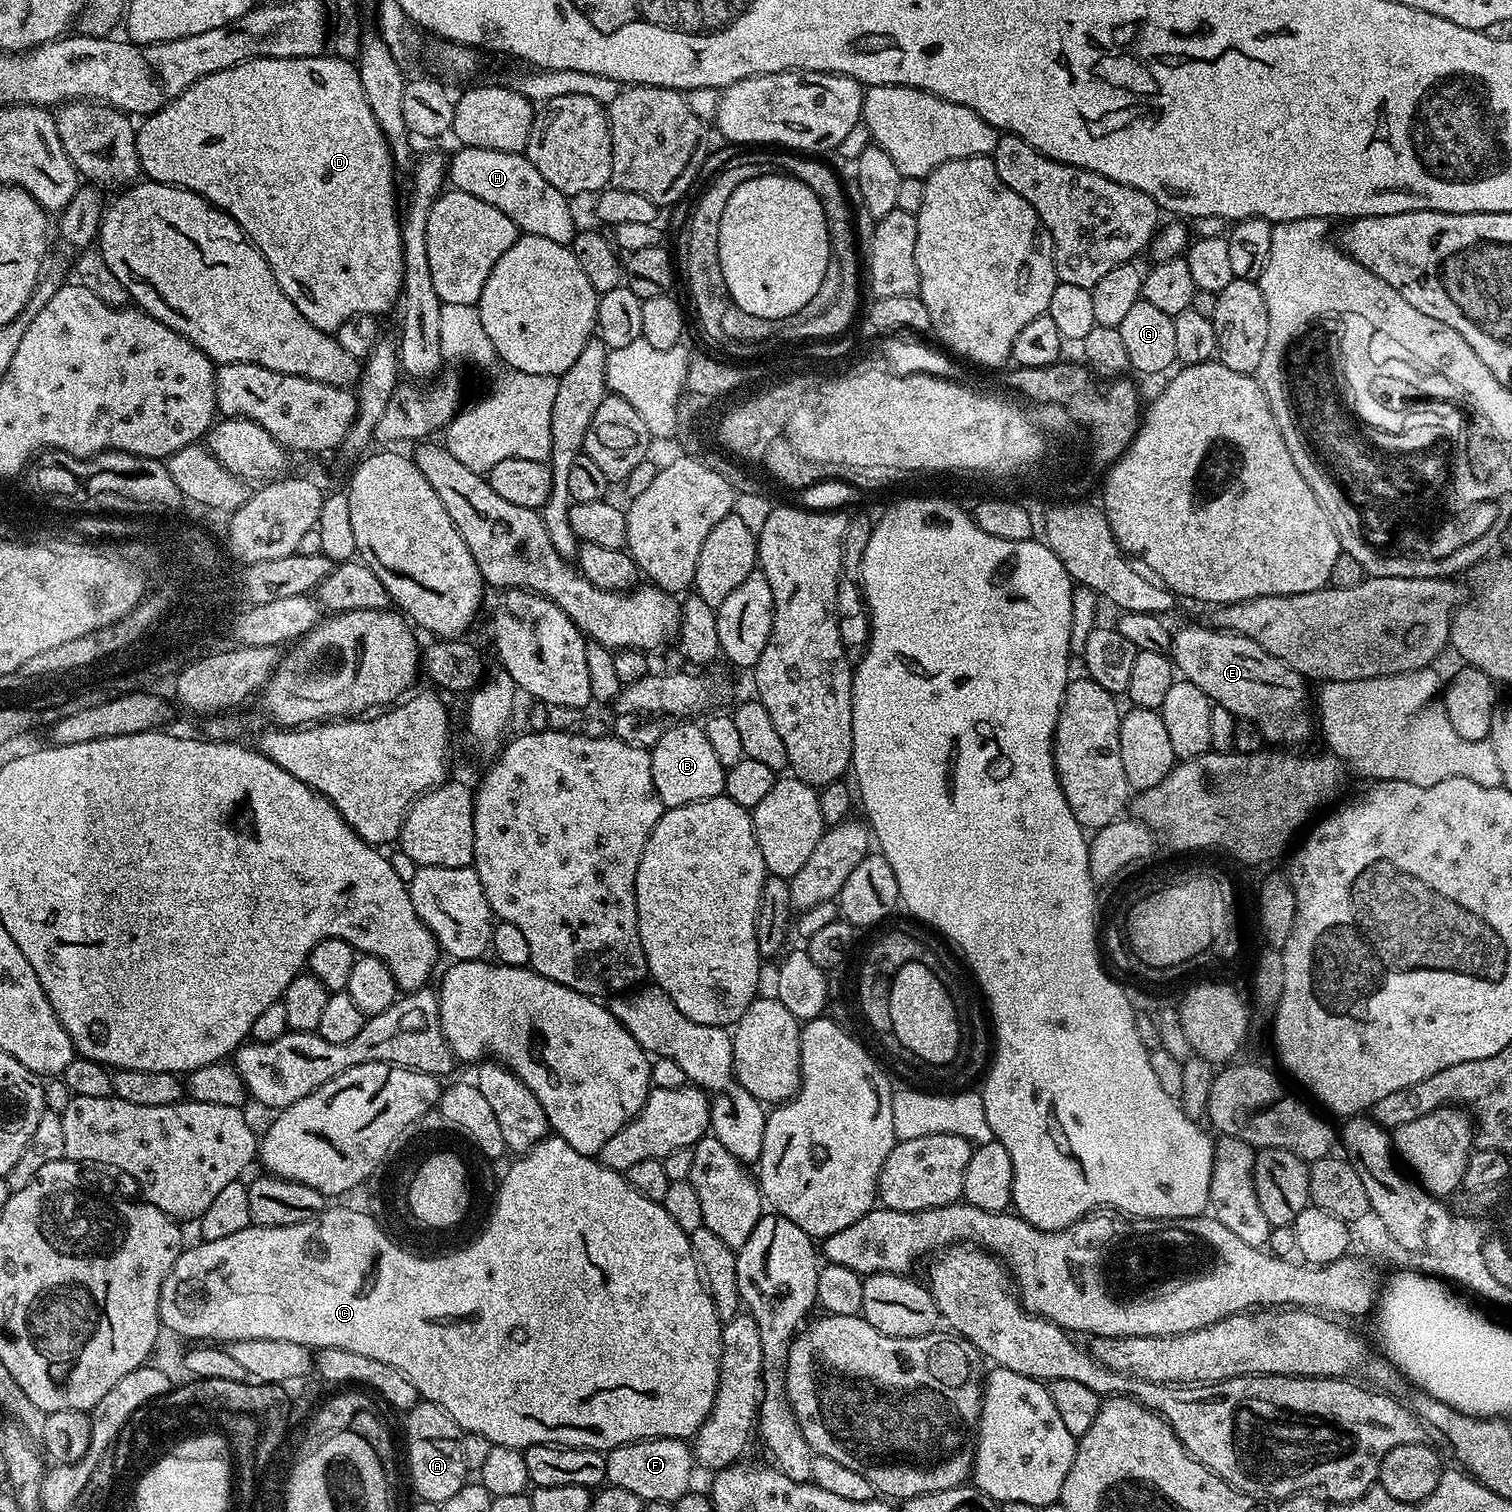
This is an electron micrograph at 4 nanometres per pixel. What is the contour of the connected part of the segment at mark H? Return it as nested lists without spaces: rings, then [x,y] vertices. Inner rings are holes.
[[[465,147],[459,151],[447,161],[447,183],[455,191],[474,194],[474,198],[490,202],[490,206],[502,210],[506,218],[513,220],[521,233],[571,245],[578,225],[568,205],[571,204],[569,197],[542,178],[542,174],[538,174],[536,167],[528,161],[527,155]]]

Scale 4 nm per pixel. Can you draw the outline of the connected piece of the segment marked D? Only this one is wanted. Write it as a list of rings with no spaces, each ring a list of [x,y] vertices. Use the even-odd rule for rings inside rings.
[[[335,54],[295,56],[294,58],[262,58],[257,56],[255,60],[247,60],[241,64],[230,66],[226,70],[218,70],[214,74],[206,74],[202,78],[198,78],[179,98],[171,100],[165,108],[151,113],[145,120],[148,121],[142,126],[139,125],[136,133],[136,149],[138,150],[138,158],[140,159],[143,175],[149,180],[158,181],[159,184],[177,184],[179,188],[188,188],[191,192],[197,192],[205,200],[210,201],[214,207],[221,208],[227,216],[232,217],[236,225],[243,230],[245,237],[255,244],[258,251],[264,255],[270,270],[274,274],[274,278],[278,282],[278,286],[284,291],[286,298],[290,298],[290,302],[294,302],[294,306],[298,306],[298,310],[306,318],[306,322],[318,326],[318,330],[334,334],[338,330],[338,326],[342,326],[342,322],[347,320],[349,316],[379,317],[381,315],[380,312],[388,312],[391,308],[393,311],[397,307],[403,290],[403,240],[400,237],[402,216],[398,210],[396,213],[396,175],[398,175],[398,172],[392,162],[392,151],[388,149],[386,138],[374,118],[374,110],[370,110],[370,102],[366,102],[366,94],[362,90],[362,82],[360,81],[359,67],[351,59],[341,58]]]

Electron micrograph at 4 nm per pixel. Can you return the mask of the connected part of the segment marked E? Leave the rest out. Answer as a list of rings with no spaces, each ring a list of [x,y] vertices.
[[[1184,624],[1180,629],[1173,631],[1170,636],[1170,659],[1174,665],[1175,671],[1179,673],[1183,679],[1188,680],[1194,686],[1198,686],[1198,690],[1202,690],[1207,699],[1212,704],[1221,704],[1226,710],[1230,710],[1232,715],[1237,718],[1243,718],[1254,722],[1254,726],[1260,733],[1263,734],[1265,741],[1274,743],[1276,746],[1300,746],[1303,740],[1308,740],[1312,736],[1312,724],[1314,728],[1314,712],[1308,709],[1308,688],[1306,685],[1305,677],[1300,673],[1295,672],[1292,667],[1286,662],[1282,662],[1278,657],[1270,655],[1266,650],[1262,650],[1262,646],[1258,646],[1258,642],[1254,642],[1250,638],[1246,638],[1240,632],[1233,632],[1223,626],[1217,628],[1207,628],[1204,624]]]

